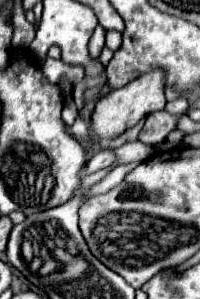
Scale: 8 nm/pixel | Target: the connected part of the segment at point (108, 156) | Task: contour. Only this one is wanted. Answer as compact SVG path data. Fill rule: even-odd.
M102 151L102 153L96 153L88 163L86 163L86 173L96 173L96 171L100 171L100 169L104 169L104 167L110 167L110 165L114 165L116 163L116 157L114 157L114 153L112 151Z

